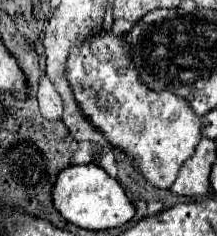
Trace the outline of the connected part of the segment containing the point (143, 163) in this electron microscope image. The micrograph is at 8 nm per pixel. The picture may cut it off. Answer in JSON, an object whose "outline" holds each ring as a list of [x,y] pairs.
{"outline":[[[95,33],[89,35],[67,57],[67,81],[83,117],[119,151],[131,157],[133,167],[145,179],[169,189],[183,161],[187,161],[201,139],[201,117],[191,111],[187,99],[171,91],[151,91],[131,65],[125,51],[123,35]]]}

